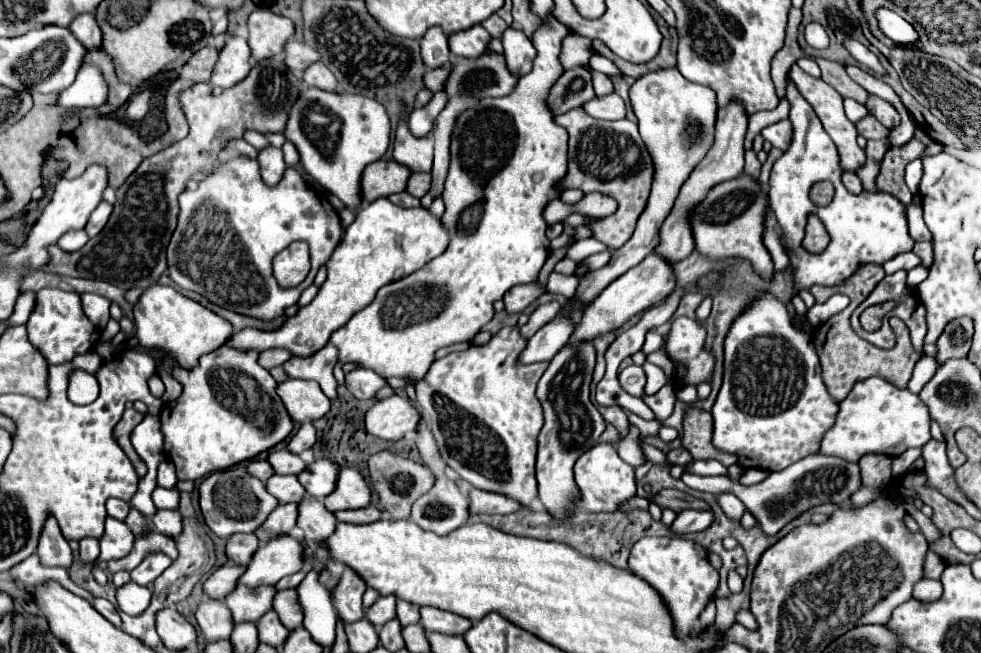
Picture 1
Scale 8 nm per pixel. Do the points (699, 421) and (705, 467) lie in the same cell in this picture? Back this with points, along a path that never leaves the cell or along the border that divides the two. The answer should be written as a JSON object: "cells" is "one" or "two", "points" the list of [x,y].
{"cells":"two","points":[[694,460],[696,461],[714,459],[718,462],[721,462],[724,466],[726,466],[727,469]]}

